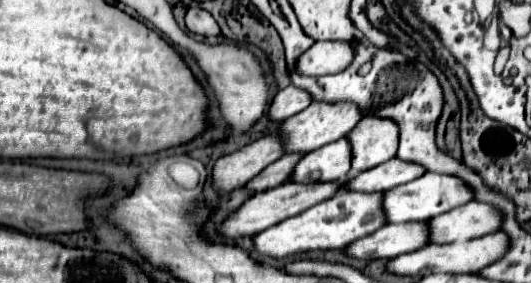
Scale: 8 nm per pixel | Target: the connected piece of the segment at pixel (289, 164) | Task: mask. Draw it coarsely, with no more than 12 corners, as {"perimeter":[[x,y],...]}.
{"perimeter":[[285,153],[247,187],[265,191],[285,183],[305,153]]}

